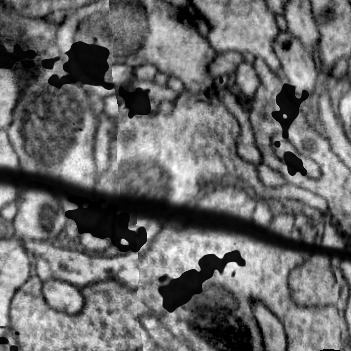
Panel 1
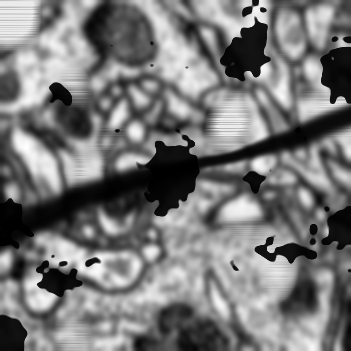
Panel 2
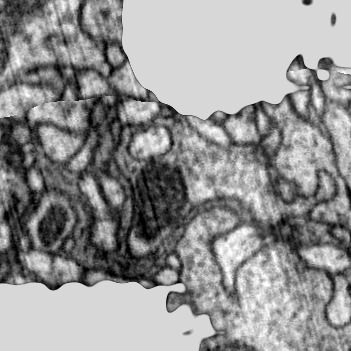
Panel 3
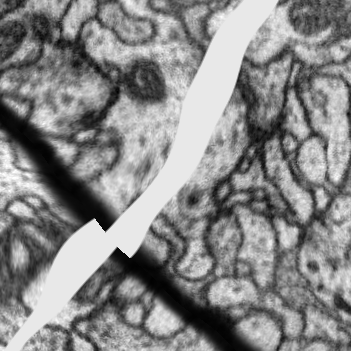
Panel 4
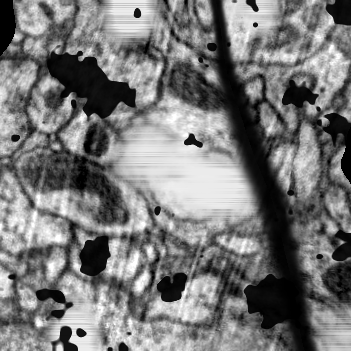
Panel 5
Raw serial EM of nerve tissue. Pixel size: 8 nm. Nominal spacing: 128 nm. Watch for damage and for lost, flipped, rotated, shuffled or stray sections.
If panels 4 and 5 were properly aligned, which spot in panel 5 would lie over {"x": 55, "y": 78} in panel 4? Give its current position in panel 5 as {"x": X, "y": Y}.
{"x": 114, "y": 59}

